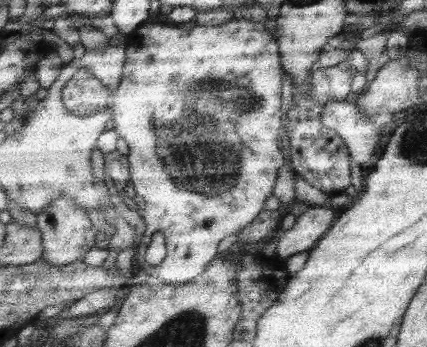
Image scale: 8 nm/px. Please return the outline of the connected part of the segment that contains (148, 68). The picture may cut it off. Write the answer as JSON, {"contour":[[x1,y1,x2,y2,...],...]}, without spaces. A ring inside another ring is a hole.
{"contour":[[152,21,142,23,142,27,138,27,134,33,130,33,126,37,126,45,128,45,128,59,126,59,126,67,124,67,124,75,122,75,122,83,116,91,110,91,104,87,104,83,100,83,98,79,94,79,88,71,78,71,78,75,74,75,74,79,64,87,64,103,66,109,70,109,70,113,76,115,94,115,98,111,104,109,112,109,114,111,114,129,120,135,120,139,124,139,130,145,130,153,128,153,128,165,130,165,130,173,132,173,132,183,134,183,134,191,136,191,136,205,140,205,142,217,146,221,146,233,142,237,142,243,138,245,138,257,136,263,138,267,148,275,148,277,156,277,162,279,168,285,188,285,190,281,194,281,196,277,204,275,206,267,210,263,214,263,212,259,216,259,218,255,218,245,222,239,230,237,230,235,238,235,242,229,250,227,254,223,254,219,258,219,264,211,264,205,268,201,268,197,274,197,274,189,280,177,280,169,286,167,284,165,284,153,280,149,280,131,284,125,284,113,282,113,282,75,284,75,284,67,280,65,280,43,276,41,276,37,272,37,264,25,260,23,252,23,252,21,230,21,226,25,218,25,218,27,204,27,204,25,194,25,194,29,184,31,178,27,168,27,168,25,156,25],[156,233,164,233,166,243,168,243,168,257,166,261,162,261,162,265,152,267,146,263,146,251,148,245,152,243,152,237]]}

